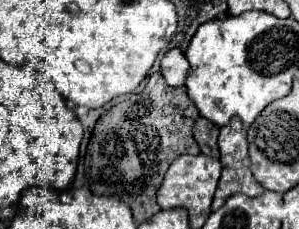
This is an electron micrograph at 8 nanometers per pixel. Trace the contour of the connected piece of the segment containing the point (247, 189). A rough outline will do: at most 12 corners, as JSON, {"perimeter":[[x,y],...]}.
{"perimeter":[[241,118],[221,128],[223,172],[211,208],[233,194],[261,196],[251,174],[247,126]]}

